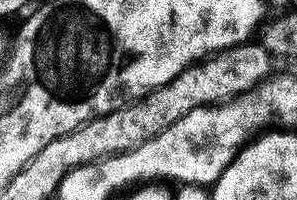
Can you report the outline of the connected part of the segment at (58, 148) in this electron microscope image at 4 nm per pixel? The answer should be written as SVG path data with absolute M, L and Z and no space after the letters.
M247 40L240 46L229 46L226 50L211 54L201 62L182 70L175 78L168 80L168 84L156 88L150 94L126 103L119 110L113 110L111 114L92 118L83 126L73 130L71 134L52 140L52 144L48 147L49 153L54 153L58 157L56 167L60 174L64 175L77 166L97 162L99 158L108 158L112 154L123 154L126 150L134 150L140 144L164 132L172 124L176 124L174 119L176 114L181 118L188 116L186 108L190 104L196 102L200 104L200 100L206 100L206 106L210 106L210 98L215 98L218 102L218 96L225 96L229 100L230 92L237 92L239 95L255 89L256 80L265 82L271 77L270 62L272 56L257 41Z

